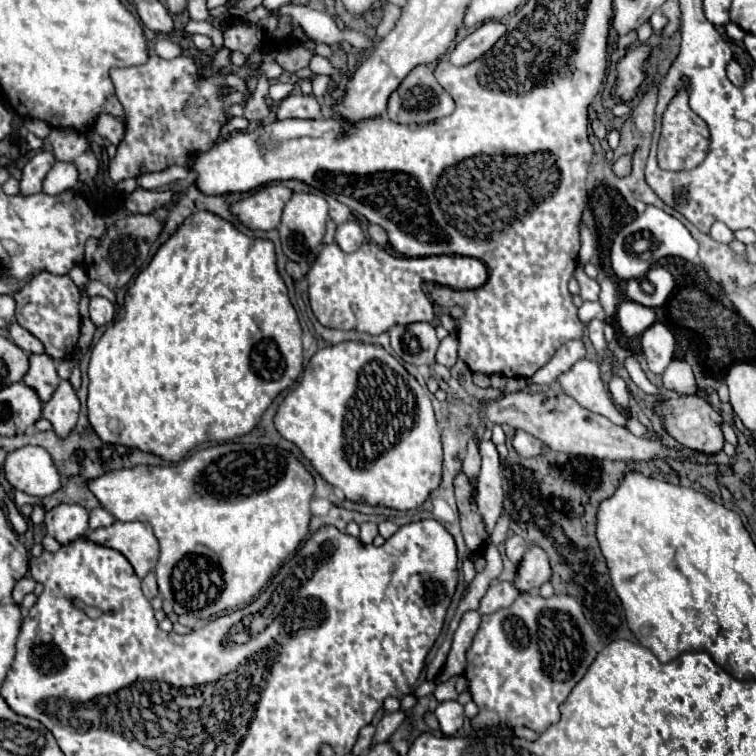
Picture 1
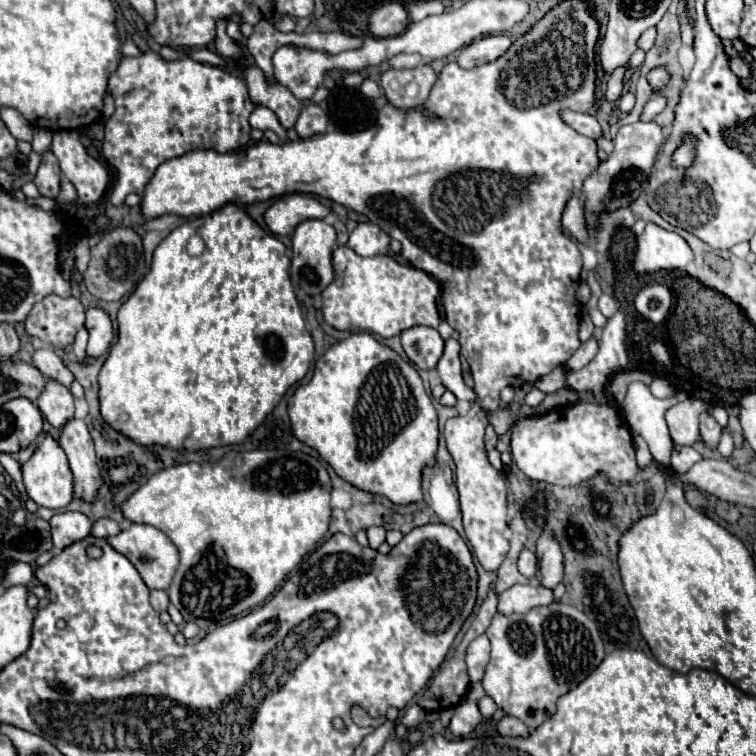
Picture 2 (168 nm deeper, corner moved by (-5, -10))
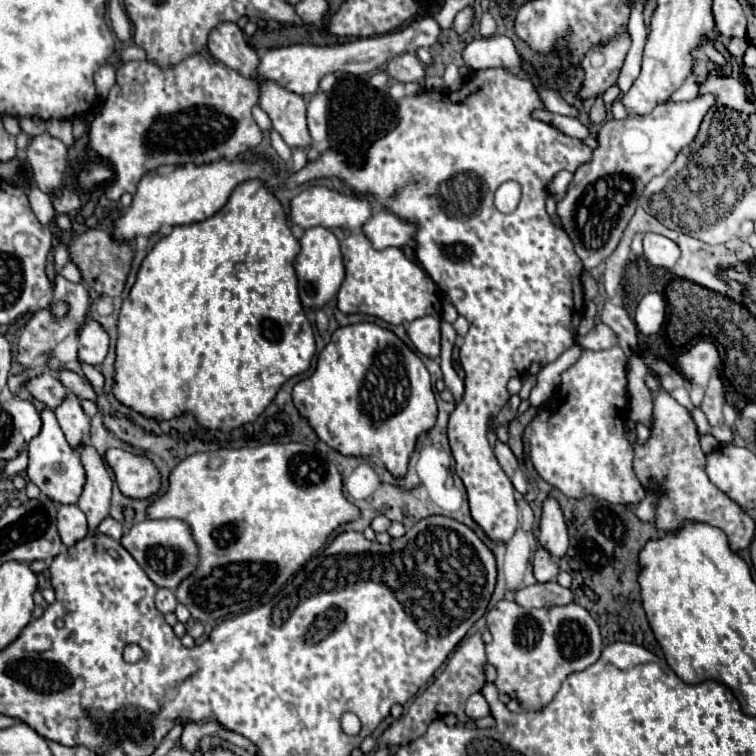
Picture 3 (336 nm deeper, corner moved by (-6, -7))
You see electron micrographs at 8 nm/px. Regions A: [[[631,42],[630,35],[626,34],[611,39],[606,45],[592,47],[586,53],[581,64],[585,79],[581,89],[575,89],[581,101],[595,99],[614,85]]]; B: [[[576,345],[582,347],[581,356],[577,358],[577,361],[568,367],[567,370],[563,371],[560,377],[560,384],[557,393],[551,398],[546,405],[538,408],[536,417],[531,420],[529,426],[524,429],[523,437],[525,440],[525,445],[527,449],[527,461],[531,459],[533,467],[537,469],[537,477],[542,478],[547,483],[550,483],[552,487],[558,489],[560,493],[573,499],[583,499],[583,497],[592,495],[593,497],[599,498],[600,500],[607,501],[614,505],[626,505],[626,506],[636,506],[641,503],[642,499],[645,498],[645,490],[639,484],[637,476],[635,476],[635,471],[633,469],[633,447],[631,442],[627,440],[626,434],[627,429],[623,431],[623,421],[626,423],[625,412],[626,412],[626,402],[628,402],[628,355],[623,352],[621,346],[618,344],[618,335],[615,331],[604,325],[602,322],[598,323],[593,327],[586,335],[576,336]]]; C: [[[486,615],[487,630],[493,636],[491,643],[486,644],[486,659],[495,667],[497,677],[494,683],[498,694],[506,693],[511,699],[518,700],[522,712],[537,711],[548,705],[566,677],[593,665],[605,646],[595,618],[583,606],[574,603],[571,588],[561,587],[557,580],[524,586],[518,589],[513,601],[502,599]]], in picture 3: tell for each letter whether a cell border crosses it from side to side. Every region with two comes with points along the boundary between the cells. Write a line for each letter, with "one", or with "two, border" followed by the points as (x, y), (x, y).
A: one
B: two, border (618, 344), (610, 348), (582, 350)
C: two, border (514, 600), (524, 607), (548, 607), (568, 602), (573, 603)

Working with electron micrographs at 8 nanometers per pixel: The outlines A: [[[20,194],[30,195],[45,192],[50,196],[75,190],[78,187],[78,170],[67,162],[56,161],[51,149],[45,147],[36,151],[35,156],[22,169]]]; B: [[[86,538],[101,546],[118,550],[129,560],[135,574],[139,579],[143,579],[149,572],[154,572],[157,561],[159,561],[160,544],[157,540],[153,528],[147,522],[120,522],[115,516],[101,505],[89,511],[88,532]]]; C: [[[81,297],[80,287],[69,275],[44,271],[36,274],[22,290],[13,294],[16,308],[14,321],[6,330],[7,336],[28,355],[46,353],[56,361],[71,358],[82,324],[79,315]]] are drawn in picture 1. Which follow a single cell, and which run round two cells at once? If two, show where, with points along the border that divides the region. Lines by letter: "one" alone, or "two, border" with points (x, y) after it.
A: two, border (55, 160), (44, 176), (42, 190)
B: two, border (116, 521), (110, 525), (88, 529)
C: two, border (14, 321), (17, 321), (30, 331), (42, 343), (45, 352)

